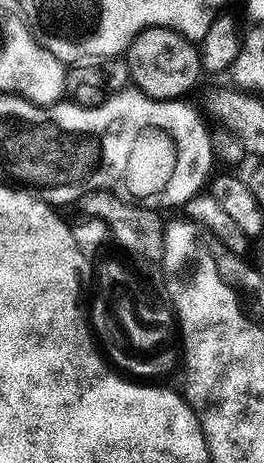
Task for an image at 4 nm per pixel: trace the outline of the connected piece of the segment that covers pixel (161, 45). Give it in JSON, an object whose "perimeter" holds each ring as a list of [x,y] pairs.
{"perimeter":[[[147,27],[132,41],[130,47],[125,52],[127,61],[127,73],[130,82],[140,91],[144,91],[149,97],[154,99],[178,99],[182,100],[186,91],[191,91],[198,81],[199,75],[203,71],[203,66],[199,60],[198,46],[192,40],[186,39],[181,33],[177,33],[168,27]]]}

